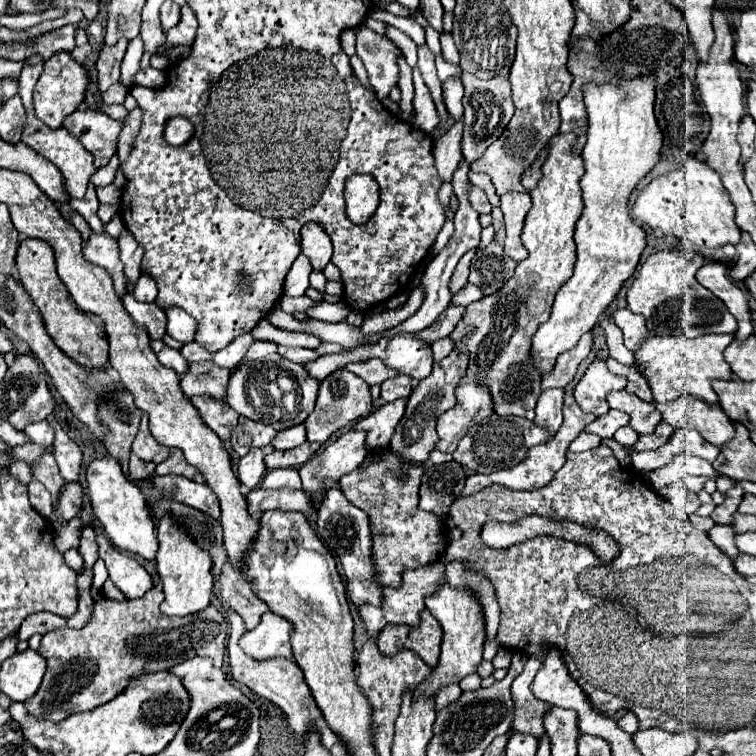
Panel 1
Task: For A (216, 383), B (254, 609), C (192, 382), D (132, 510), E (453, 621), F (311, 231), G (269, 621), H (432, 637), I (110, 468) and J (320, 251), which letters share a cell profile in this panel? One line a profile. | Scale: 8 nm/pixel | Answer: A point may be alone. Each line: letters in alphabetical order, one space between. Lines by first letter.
A C
B
D I
E
F J
G
H

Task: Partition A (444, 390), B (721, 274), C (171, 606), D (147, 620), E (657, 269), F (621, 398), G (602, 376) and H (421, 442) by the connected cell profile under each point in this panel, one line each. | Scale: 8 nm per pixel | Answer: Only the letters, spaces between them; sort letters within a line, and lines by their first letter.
A H
B
C
D
E
F
G

